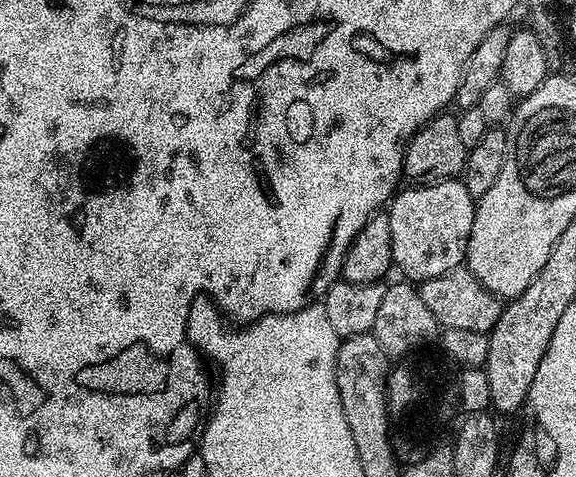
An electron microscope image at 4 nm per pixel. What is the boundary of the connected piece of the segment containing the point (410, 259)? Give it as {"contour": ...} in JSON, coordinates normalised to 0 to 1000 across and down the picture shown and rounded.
{"contour":[[[793,373],[738,388],[719,388],[705,398],[712,400],[693,398],[674,428],[677,486],[681,488],[682,558],[689,566],[693,560],[705,574],[700,579],[712,589],[755,585],[804,558],[809,516],[816,503],[816,482],[823,461],[825,411],[816,409],[813,396]]]}

